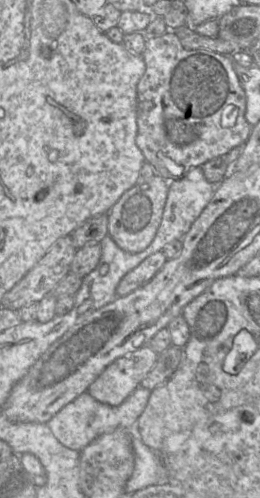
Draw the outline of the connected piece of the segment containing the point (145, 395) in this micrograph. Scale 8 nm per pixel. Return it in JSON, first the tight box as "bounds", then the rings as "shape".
{"bounds":[46,387,151,451],"shape":[[[138,387],[119,406],[101,403],[93,398],[89,392],[84,392],[74,401],[63,407],[46,424],[64,446],[81,451],[97,437],[112,432],[115,429],[123,428],[129,430],[131,434],[134,433],[134,427],[148,404],[151,392],[150,389]]]}

